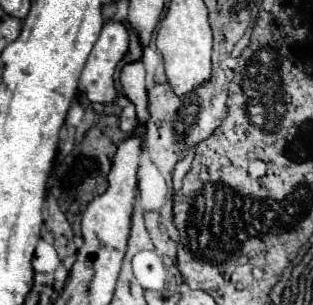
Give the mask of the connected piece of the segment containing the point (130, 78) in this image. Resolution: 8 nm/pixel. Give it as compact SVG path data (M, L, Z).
M133 62L133 64L127 64L123 68L121 86L123 86L125 96L137 108L139 124L145 124L149 114L147 114L147 90L145 90L145 68L143 68L143 62Z

